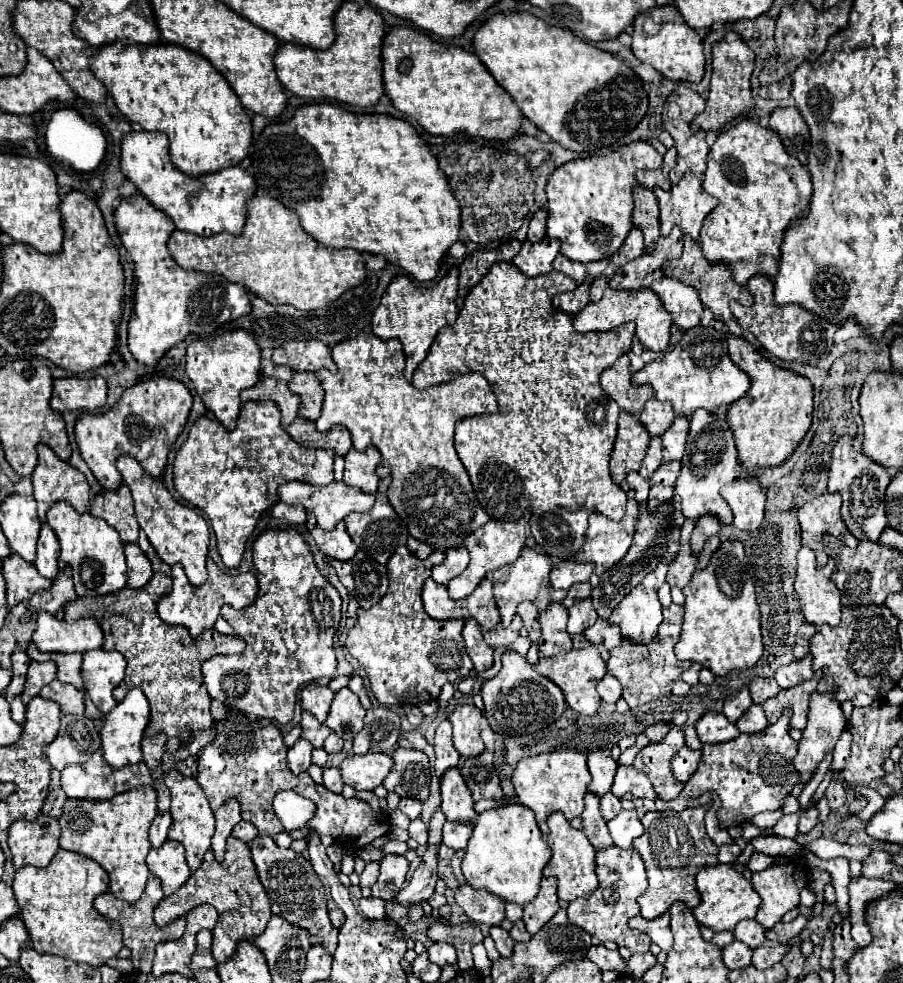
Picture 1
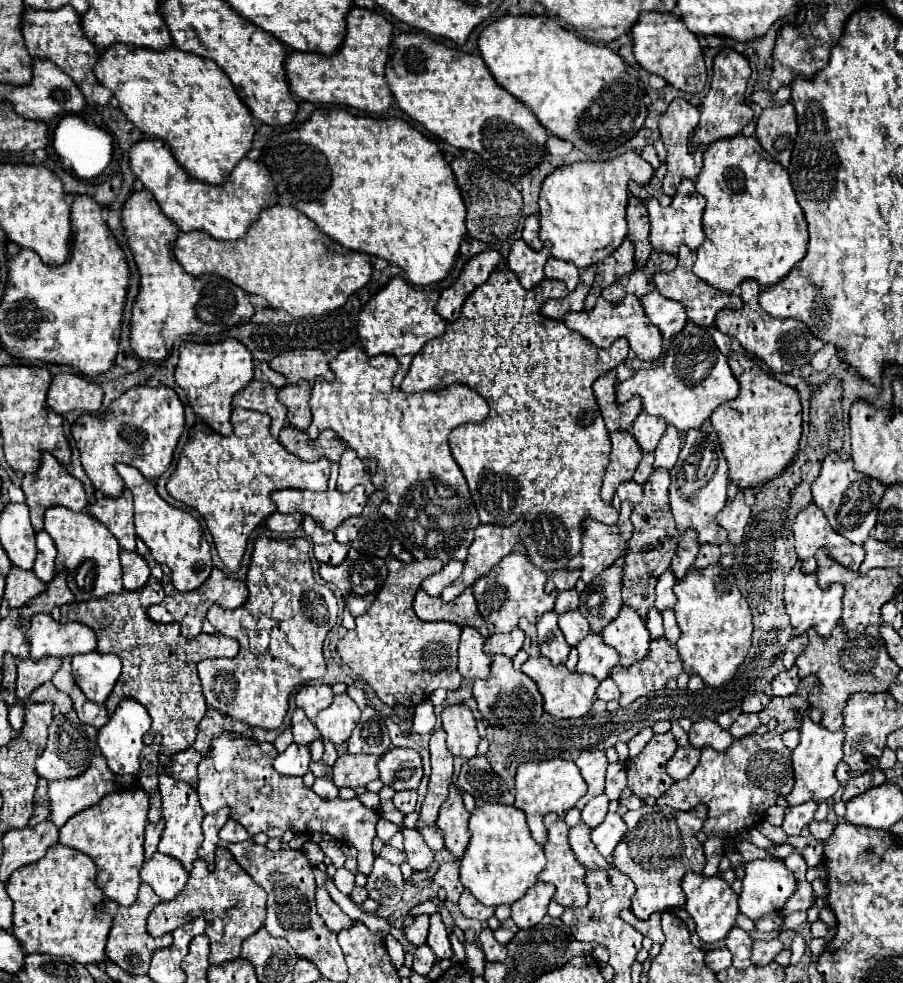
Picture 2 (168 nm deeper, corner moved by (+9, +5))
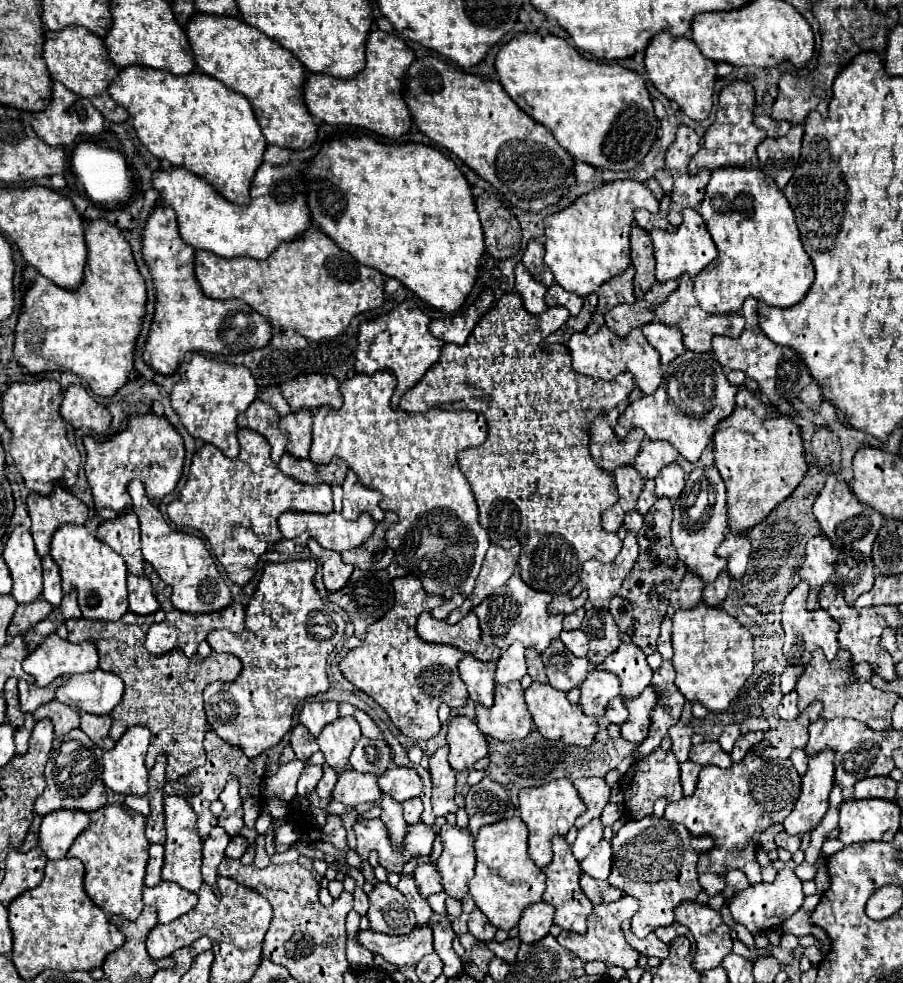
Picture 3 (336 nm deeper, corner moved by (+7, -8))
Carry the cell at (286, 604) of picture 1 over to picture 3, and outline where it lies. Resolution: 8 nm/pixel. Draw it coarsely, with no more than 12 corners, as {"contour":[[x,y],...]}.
{"contour":[[316,561],[266,563],[240,635],[244,671],[204,689],[208,725],[248,757],[328,689],[346,621]]}

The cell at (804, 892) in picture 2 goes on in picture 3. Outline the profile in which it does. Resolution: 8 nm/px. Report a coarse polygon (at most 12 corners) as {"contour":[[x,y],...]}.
{"contour":[[818,895],[807,896],[788,921],[784,933],[796,937],[808,935],[812,929],[808,917],[820,901]]}

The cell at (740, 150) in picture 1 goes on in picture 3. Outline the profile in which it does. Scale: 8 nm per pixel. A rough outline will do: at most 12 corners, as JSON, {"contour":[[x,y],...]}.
{"contour":[[754,167],[716,169],[698,209],[718,259],[706,313],[792,307],[814,283],[792,209]]}

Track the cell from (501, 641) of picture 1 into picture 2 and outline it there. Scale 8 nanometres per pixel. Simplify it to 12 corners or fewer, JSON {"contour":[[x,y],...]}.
{"contour":[[516,626],[508,634],[486,638],[484,650],[514,658],[524,634]]}

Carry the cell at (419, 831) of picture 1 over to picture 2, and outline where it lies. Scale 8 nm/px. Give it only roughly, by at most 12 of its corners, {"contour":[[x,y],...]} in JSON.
{"contour":[[402,828],[404,852],[414,870],[434,860],[416,828]]}

